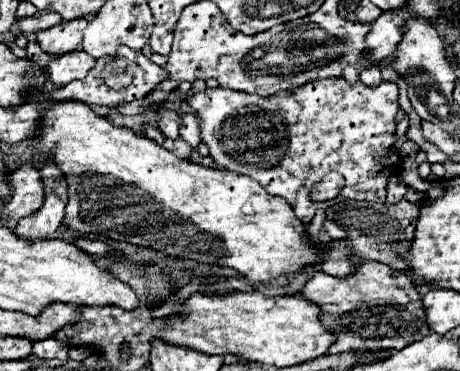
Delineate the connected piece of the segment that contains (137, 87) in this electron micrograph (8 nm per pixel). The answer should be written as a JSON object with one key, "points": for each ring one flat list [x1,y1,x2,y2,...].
{"points":[[119,46,115,58,99,58,95,62,95,68,83,80,75,80,63,88,53,90,51,100,55,100,55,102,79,100,79,102,85,102,89,106,99,104,99,106,115,108,121,102,139,100,139,98,147,96,165,78,167,78,167,72,161,66,153,64,141,50,131,50,129,46]]}

